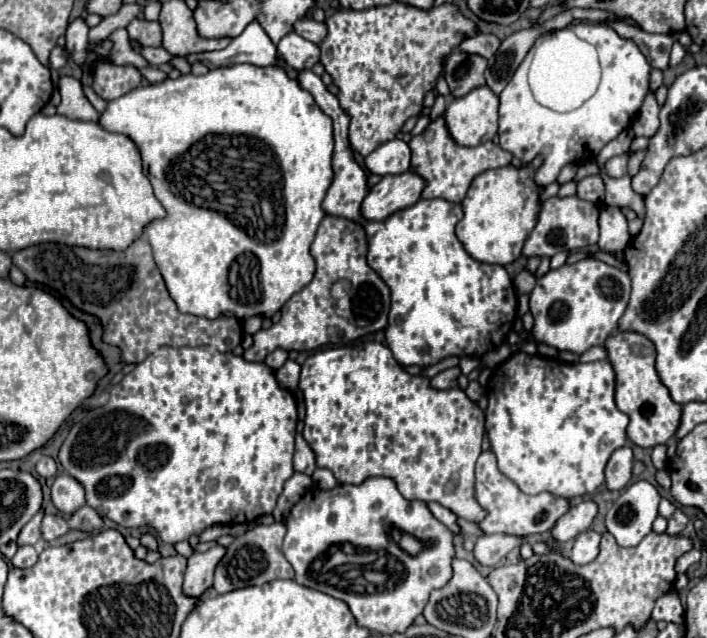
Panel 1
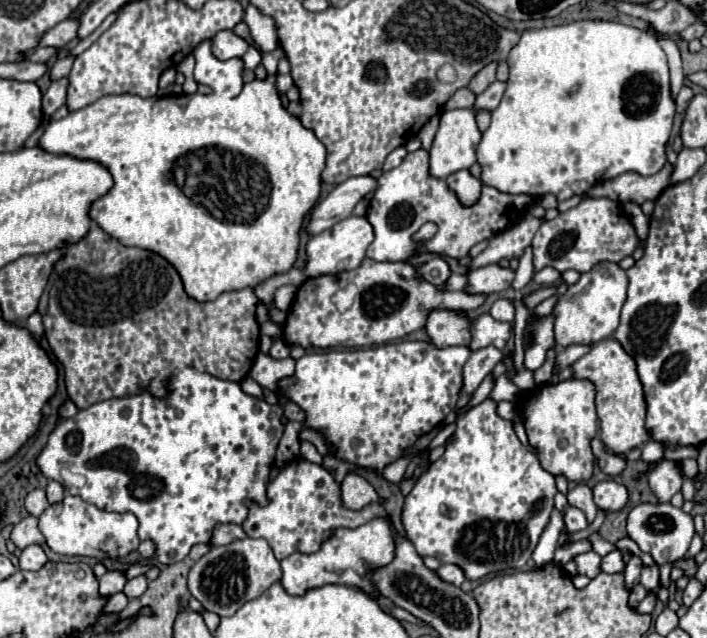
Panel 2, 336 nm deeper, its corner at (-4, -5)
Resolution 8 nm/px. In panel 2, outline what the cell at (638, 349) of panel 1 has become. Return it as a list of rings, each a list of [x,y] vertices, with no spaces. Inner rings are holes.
[[[605,338],[595,344],[595,348],[573,364],[573,378],[589,380],[595,386],[595,406],[599,418],[599,436],[607,450],[615,454],[625,454],[647,442],[643,434],[643,386],[639,386],[639,376],[635,374],[633,358],[615,342],[615,338]]]

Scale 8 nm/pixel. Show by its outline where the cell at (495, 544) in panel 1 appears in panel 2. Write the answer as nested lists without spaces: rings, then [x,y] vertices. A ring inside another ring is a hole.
[[[441,564],[441,566],[435,570],[435,574],[437,574],[441,580],[445,580],[445,582],[449,582],[449,584],[453,584],[453,586],[461,586],[461,582],[465,580],[463,570],[459,570],[459,566],[451,566],[451,564]]]

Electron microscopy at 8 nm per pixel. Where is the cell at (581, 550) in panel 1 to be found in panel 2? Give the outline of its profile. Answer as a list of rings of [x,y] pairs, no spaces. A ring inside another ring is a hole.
[[[619,550],[607,554],[607,556],[603,558],[603,562],[601,562],[601,568],[603,568],[603,572],[607,572],[607,574],[623,574],[623,572],[625,572],[625,566],[627,566],[627,564],[625,564],[623,554],[621,554]]]

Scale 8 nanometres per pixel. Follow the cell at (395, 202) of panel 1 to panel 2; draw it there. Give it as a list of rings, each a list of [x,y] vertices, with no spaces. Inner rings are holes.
[[[365,216],[343,218],[343,222],[337,222],[335,226],[331,226],[323,234],[313,236],[307,242],[307,246],[305,246],[307,262],[305,262],[303,274],[307,278],[317,278],[323,274],[339,274],[345,270],[355,270],[357,266],[361,266],[361,262],[365,258],[365,250],[371,244],[371,238],[373,238],[373,230]]]

